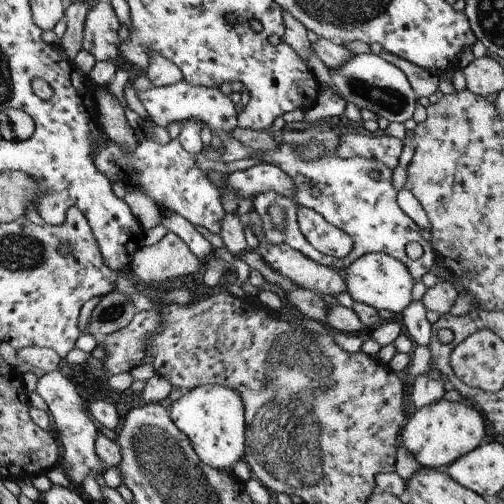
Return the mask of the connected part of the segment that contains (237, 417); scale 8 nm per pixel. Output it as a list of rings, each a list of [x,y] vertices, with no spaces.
[[[204,385],[201,387],[193,388],[188,392],[184,392],[183,395],[176,401],[171,404],[170,416],[174,421],[174,424],[191,440],[192,446],[196,451],[196,454],[199,456],[199,459],[203,463],[210,465],[212,468],[217,468],[218,470],[226,469],[230,470],[231,466],[234,463],[237,463],[240,459],[243,458],[244,449],[245,449],[245,432],[246,432],[246,423],[245,423],[245,404],[243,403],[242,397],[239,395],[238,391],[235,391],[233,388],[224,386],[224,385]]]

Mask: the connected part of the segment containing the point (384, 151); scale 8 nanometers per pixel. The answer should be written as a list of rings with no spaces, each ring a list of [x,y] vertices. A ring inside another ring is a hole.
[[[348,131],[339,138],[337,152],[343,159],[364,157],[382,161],[388,168],[398,166],[398,158],[402,152],[404,141],[386,133],[378,136],[354,134]]]

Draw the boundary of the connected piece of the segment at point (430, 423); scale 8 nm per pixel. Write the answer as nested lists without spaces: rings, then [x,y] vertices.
[[[437,400],[418,409],[401,430],[406,447],[422,467],[444,470],[492,437],[488,424],[478,408],[466,400]]]

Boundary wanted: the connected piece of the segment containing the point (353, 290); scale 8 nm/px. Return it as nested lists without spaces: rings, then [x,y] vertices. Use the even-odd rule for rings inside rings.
[[[383,252],[368,253],[343,271],[347,291],[354,301],[370,305],[388,317],[398,318],[413,301],[414,277],[401,260]]]

